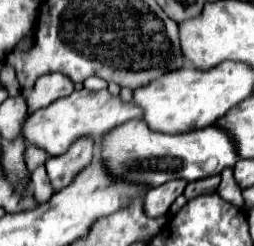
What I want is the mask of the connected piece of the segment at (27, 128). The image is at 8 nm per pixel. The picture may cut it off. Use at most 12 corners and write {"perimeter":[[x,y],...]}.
{"perimeter":[[80,89],[26,115],[22,135],[48,155],[138,117],[108,89]]}

